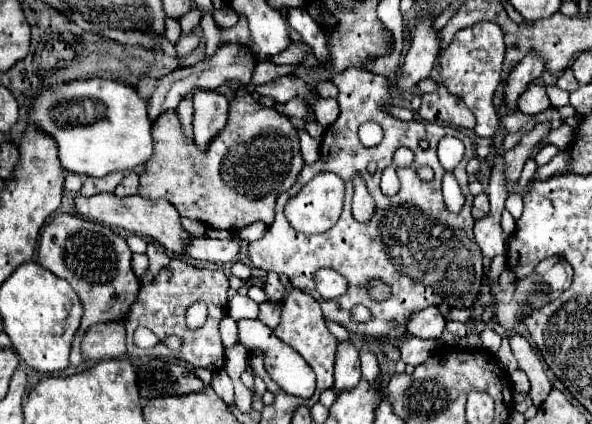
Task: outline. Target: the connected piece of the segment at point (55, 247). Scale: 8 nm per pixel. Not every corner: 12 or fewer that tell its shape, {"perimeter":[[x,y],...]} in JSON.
{"perimeter":[[73,214],[41,232],[37,262],[81,300],[71,366],[97,322],[123,320],[139,280],[121,236]]}

